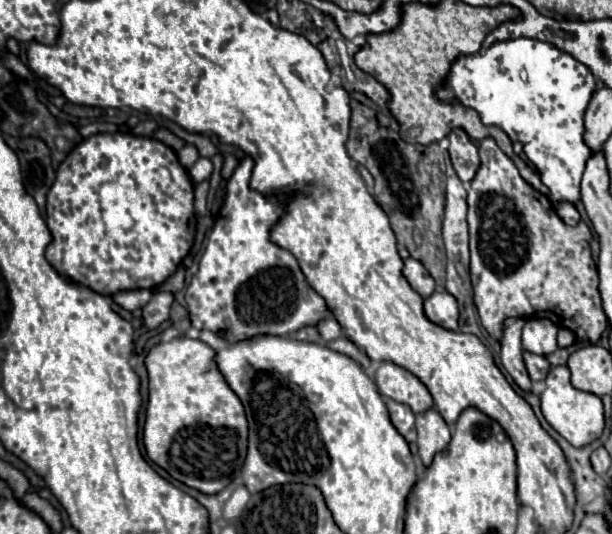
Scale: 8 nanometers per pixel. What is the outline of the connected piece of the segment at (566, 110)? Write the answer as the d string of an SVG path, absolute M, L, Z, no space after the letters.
M518 38L508 42L498 42L486 52L474 56L460 56L448 74L446 86L436 90L436 96L444 102L462 102L464 106L474 108L482 122L488 126L502 128L512 140L524 142L524 152L530 162L536 166L542 182L550 188L550 200L556 204L560 198L576 202L580 198L580 170L584 160L590 156L590 150L584 144L584 113L595 91L595 78L578 60L570 54L560 52L552 44Z

